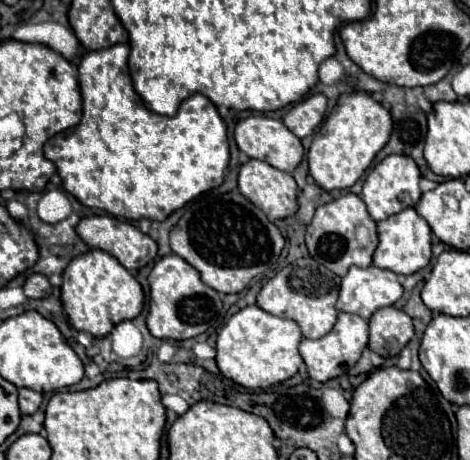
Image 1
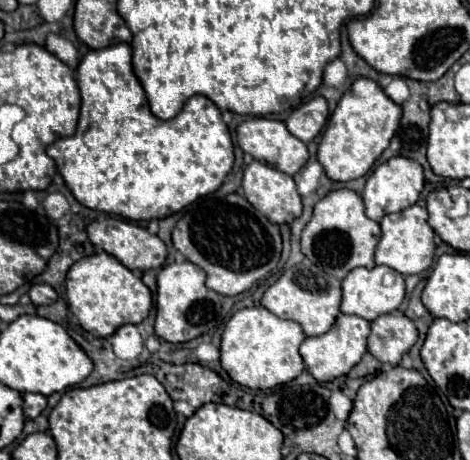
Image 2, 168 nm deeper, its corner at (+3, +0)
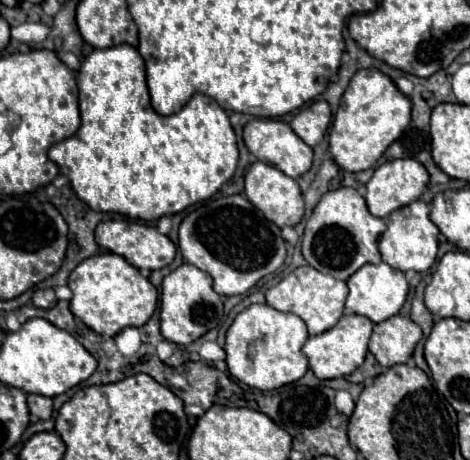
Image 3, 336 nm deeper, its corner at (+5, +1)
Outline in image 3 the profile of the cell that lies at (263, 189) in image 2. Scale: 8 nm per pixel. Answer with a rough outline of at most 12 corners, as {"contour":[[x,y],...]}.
{"contour":[[254,162],[246,196],[276,226],[294,226],[304,200],[294,178]]}

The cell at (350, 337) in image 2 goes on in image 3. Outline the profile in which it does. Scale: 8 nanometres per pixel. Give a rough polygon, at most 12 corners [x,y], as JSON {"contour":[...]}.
{"contour":[[342,316],[302,348],[320,380],[352,374],[372,322]]}

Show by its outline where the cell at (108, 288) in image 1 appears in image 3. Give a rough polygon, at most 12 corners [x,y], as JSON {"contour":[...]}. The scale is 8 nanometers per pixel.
{"contour":[[112,252],[68,278],[72,314],[102,336],[144,326],[150,280]]}

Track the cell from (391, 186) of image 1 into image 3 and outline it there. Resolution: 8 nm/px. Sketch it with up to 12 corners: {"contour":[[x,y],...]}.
{"contour":[[412,158],[384,162],[366,184],[366,206],[386,218],[418,200],[426,168]]}

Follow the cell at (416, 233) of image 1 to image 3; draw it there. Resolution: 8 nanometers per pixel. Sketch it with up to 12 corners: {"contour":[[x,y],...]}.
{"contour":[[422,200],[394,210],[378,250],[388,266],[424,272],[438,228]]}

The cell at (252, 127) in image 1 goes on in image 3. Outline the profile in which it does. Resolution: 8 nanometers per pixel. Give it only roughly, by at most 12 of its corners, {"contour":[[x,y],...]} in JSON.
{"contour":[[272,118],[244,126],[246,148],[290,178],[312,166],[312,148]]}

